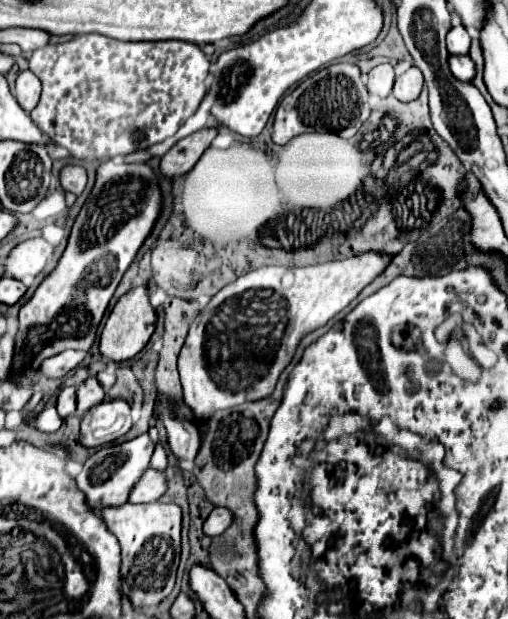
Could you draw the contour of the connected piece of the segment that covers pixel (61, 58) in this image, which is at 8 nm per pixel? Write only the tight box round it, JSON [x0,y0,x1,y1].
[29,33,211,159]

